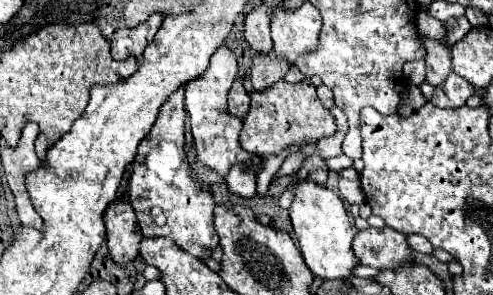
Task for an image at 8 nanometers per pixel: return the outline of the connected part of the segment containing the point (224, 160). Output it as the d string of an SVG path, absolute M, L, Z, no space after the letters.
M221 45L213 53L205 73L185 85L185 111L189 113L197 157L203 157L203 163L215 169L221 177L225 177L227 171L241 161L253 161L255 171L259 171L261 165L261 159L257 155L251 155L239 147L239 131L243 127L243 119L227 113L227 93L235 81L235 75L237 75L235 55L227 45Z

